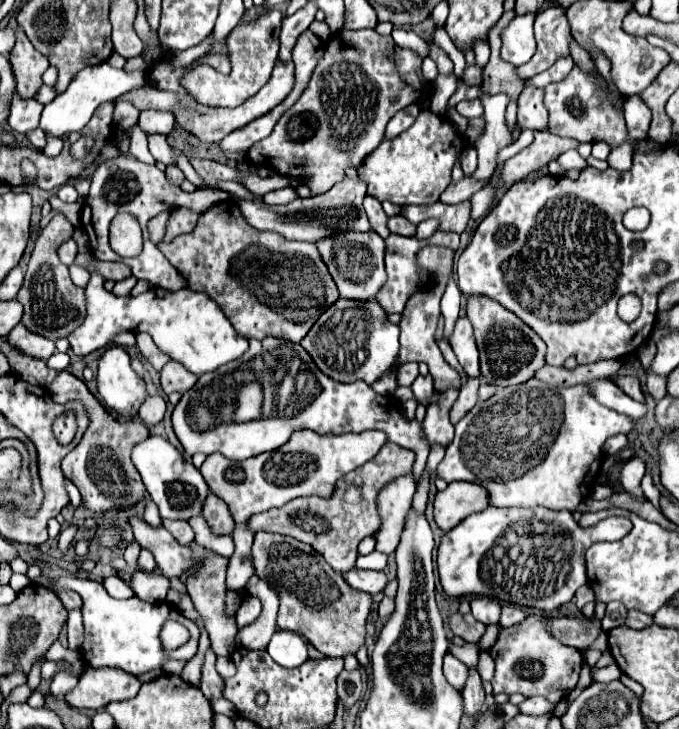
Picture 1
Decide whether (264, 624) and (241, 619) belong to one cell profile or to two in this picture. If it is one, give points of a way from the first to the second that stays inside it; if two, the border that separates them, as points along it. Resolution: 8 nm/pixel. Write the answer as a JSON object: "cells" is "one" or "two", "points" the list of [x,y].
{"cells":"two","points":[[239,629],[252,624],[259,617],[260,613],[262,613],[262,602],[260,601],[260,599],[248,594]]}

